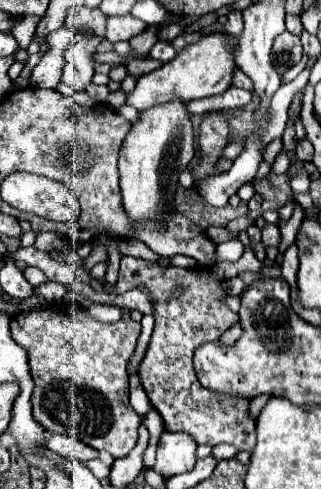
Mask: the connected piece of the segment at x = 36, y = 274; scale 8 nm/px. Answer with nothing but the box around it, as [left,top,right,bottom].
[23,267,49,285]

